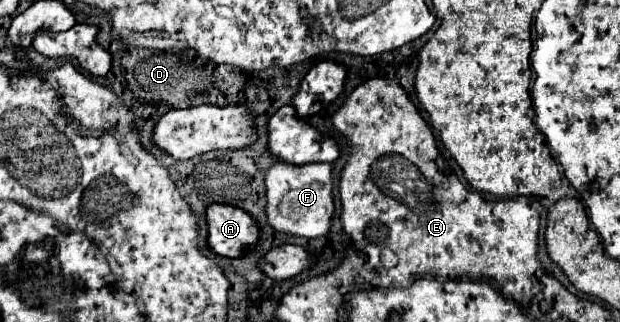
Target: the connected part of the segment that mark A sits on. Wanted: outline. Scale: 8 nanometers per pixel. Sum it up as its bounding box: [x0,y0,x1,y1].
[207,204,259,258]

